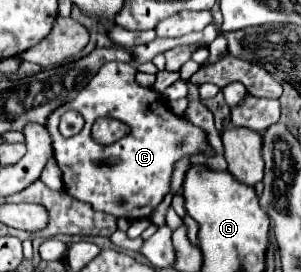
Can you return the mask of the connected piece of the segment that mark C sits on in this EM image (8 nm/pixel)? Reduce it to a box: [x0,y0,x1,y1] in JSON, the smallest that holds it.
[47,62,215,220]

